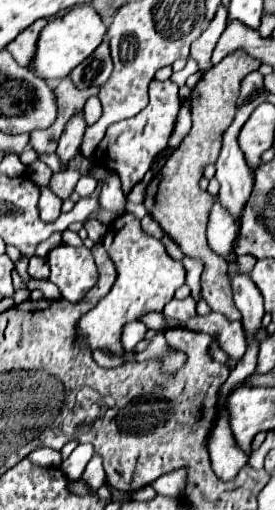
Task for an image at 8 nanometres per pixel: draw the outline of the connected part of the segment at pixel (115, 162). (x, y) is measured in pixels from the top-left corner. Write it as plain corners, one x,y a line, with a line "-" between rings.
153,79
149,85
149,105
137,117
131,117
131,119
121,121
117,125
111,125
107,129
107,135
99,143
93,161
99,161
99,165
103,165
103,161
105,161
105,167
119,173
119,177
123,181
123,195
125,197
129,195
133,185
139,183
143,179
143,175
149,171
155,157
167,147
169,135
175,125
177,111
179,111
177,83

